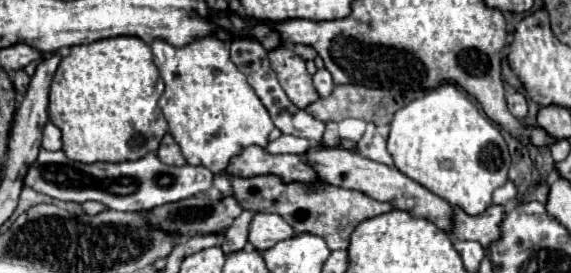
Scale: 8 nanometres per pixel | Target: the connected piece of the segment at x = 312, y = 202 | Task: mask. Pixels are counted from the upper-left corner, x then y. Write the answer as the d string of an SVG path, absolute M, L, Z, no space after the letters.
M253 176L253 178L231 178L233 196L239 198L239 204L253 212L273 212L289 222L299 234L307 232L321 236L329 250L339 250L349 246L351 232L369 218L387 214L393 210L387 202L377 202L363 192L339 188L321 180L315 182L283 182L279 176Z

